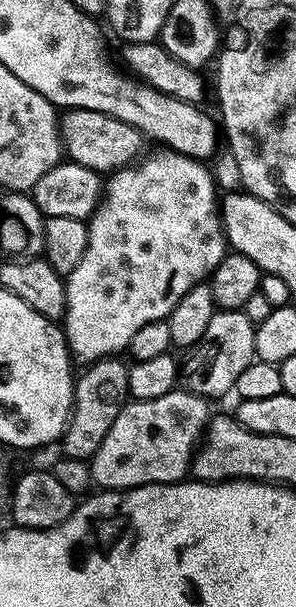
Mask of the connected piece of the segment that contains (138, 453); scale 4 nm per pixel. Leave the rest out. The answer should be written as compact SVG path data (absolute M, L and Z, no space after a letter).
M172 391L148 401L132 400L124 405L113 427L109 427L105 443L101 443L101 447L89 462L92 482L96 486L99 485L100 490L118 491L136 489L142 485L168 485L174 481L184 480L188 476L191 459L195 456L207 427L207 405L208 398L198 397L196 393L186 391Z

